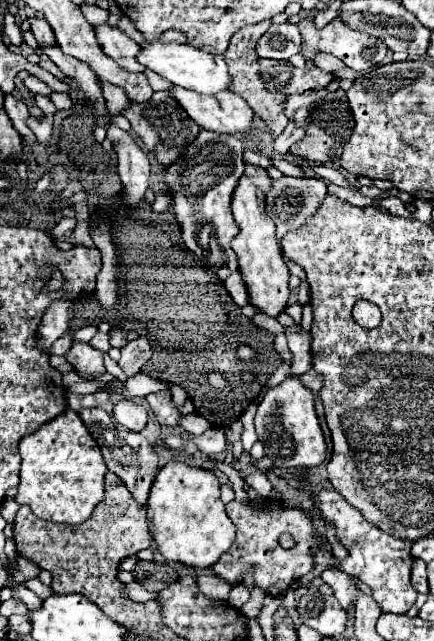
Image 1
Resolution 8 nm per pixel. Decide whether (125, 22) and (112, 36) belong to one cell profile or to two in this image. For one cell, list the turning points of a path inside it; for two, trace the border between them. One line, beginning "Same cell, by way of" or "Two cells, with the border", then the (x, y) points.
Two cells, with the border (117, 26), (122, 32), (124, 32), (124, 34), (126, 34), (126, 36), (129, 36), (132, 40), (134, 40), (136, 44), (142, 45)

